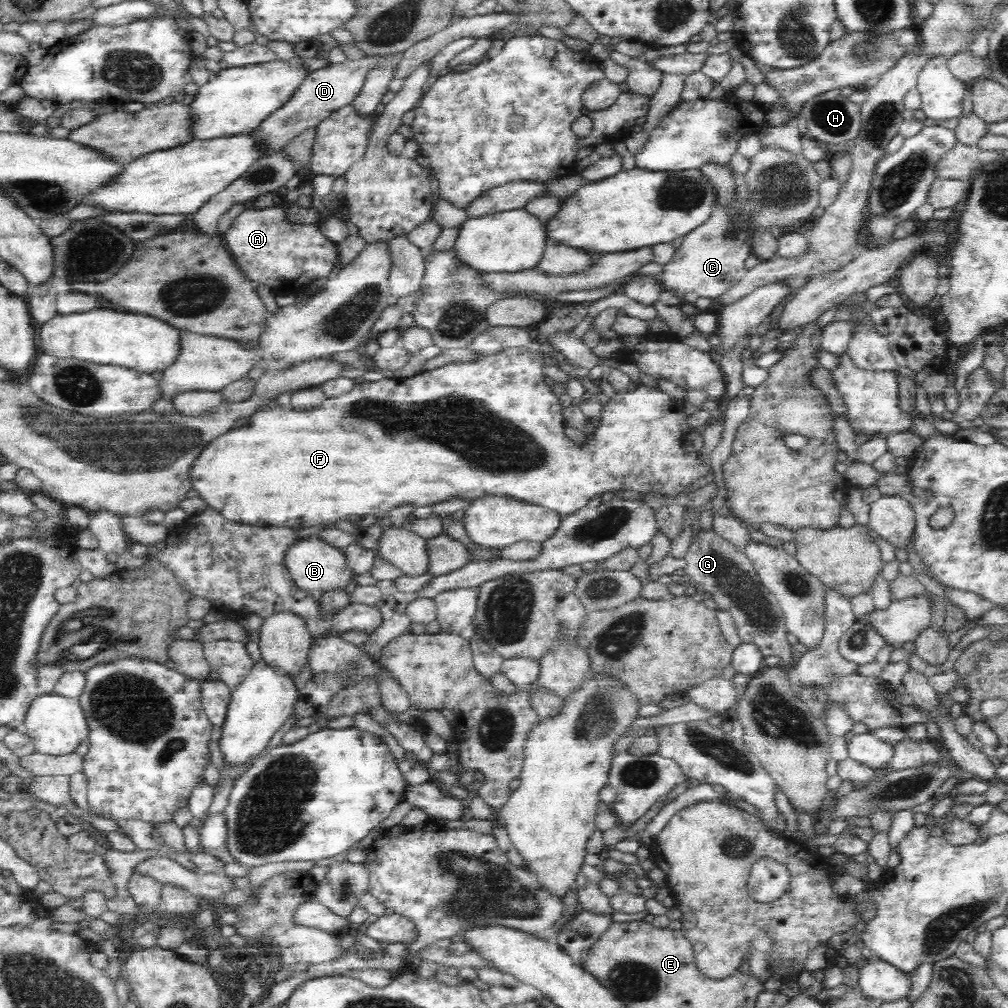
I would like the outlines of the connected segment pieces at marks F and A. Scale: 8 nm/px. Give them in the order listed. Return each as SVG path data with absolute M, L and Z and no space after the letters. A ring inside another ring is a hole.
M516 347L506 348L500 352L494 352L490 356L479 356L475 361L449 363L430 371L421 373L406 379L396 379L384 377L378 381L363 381L355 384L352 390L336 396L336 398L327 398L314 407L312 410L294 410L284 402L273 402L272 404L284 404L272 406L272 408L260 408L244 421L244 425L232 429L222 436L214 438L194 462L190 470L190 479L192 489L198 493L198 498L204 500L209 508L216 510L222 517L232 522L243 523L254 527L287 527L290 529L311 530L320 527L332 526L340 521L356 521L364 516L374 516L381 512L390 513L400 506L410 505L414 510L418 507L430 506L445 502L451 499L464 499L466 502L472 502L475 499L484 496L498 496L516 499L518 501L529 503L535 506L550 510L564 519L567 516L575 514L578 510L585 508L587 505L598 502L609 496L600 494L613 494L615 491L638 492L640 495L652 494L657 497L676 498L680 494L686 495L688 487L700 478L710 474L711 463L702 462L698 458L696 451L687 452L682 447L682 439L686 435L685 428L690 427L693 430L699 426L706 425L712 417L709 410L699 410L694 414L686 414L682 408L683 403L664 393L660 388L647 387L640 384L629 390L615 393L609 398L606 405L602 407L601 418L596 421L594 426L586 432L584 445L574 445L574 442L568 439L564 434L565 422L562 416L562 406L558 401L558 396L552 392L552 387L544 382L543 366L544 356L537 350ZM402 432L414 434L416 440L408 440L402 436ZM428 440L430 444L442 444L450 452L432 452L432 450L416 450L412 446L404 446L410 442L420 442Z
M277 204L263 209L255 209L252 205L247 205L246 210L234 220L222 237L239 271L242 271L249 281L268 286L277 296L299 293L307 283L318 278L325 281L332 274L332 270L339 265L337 243L326 238L317 225L288 221L286 211Z

